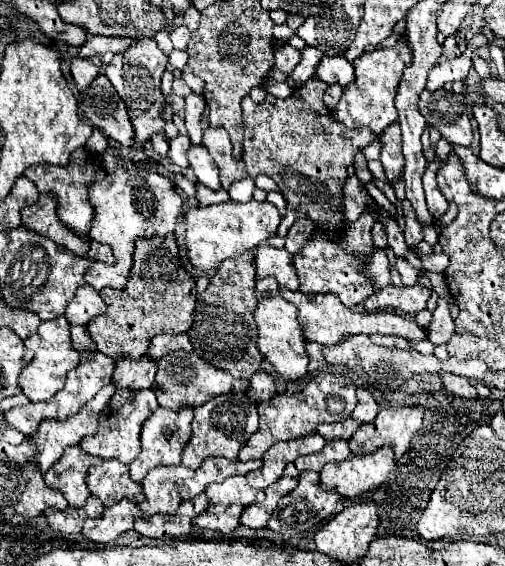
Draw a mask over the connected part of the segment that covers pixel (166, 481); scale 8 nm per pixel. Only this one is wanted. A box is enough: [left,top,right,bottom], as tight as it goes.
[138,466,192,514]

